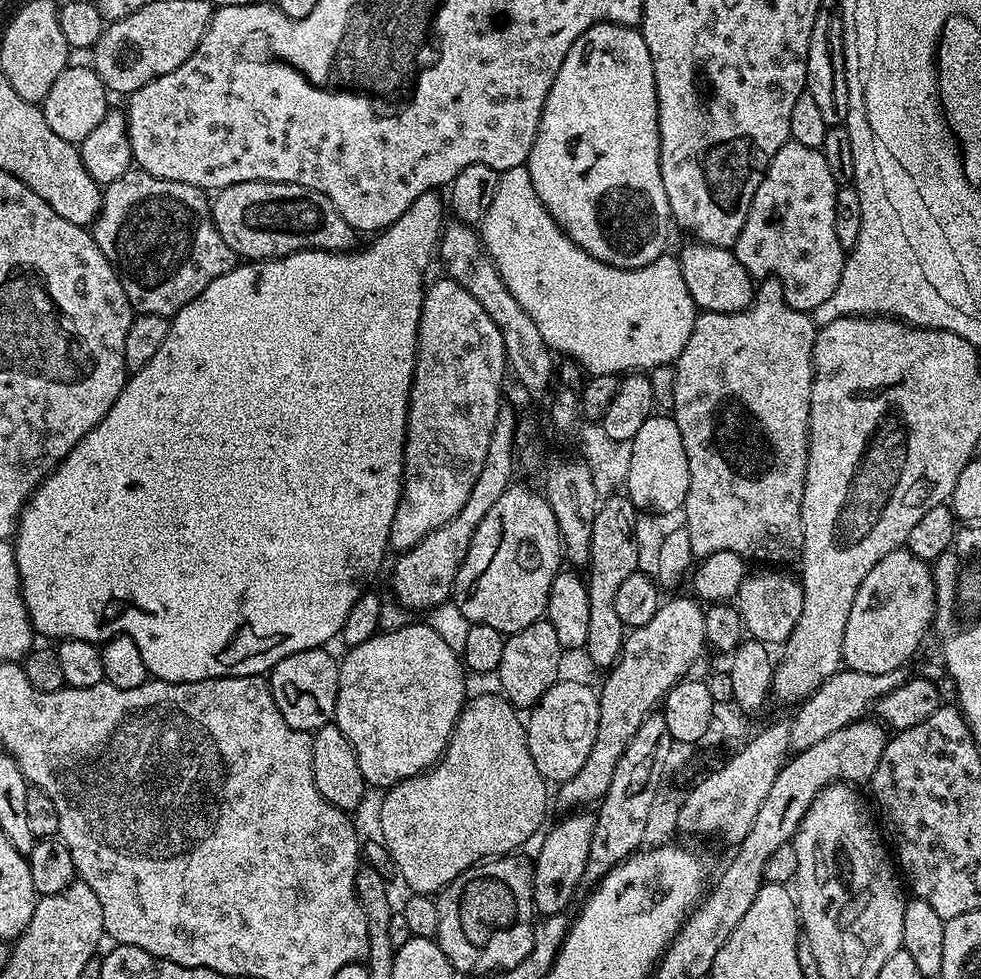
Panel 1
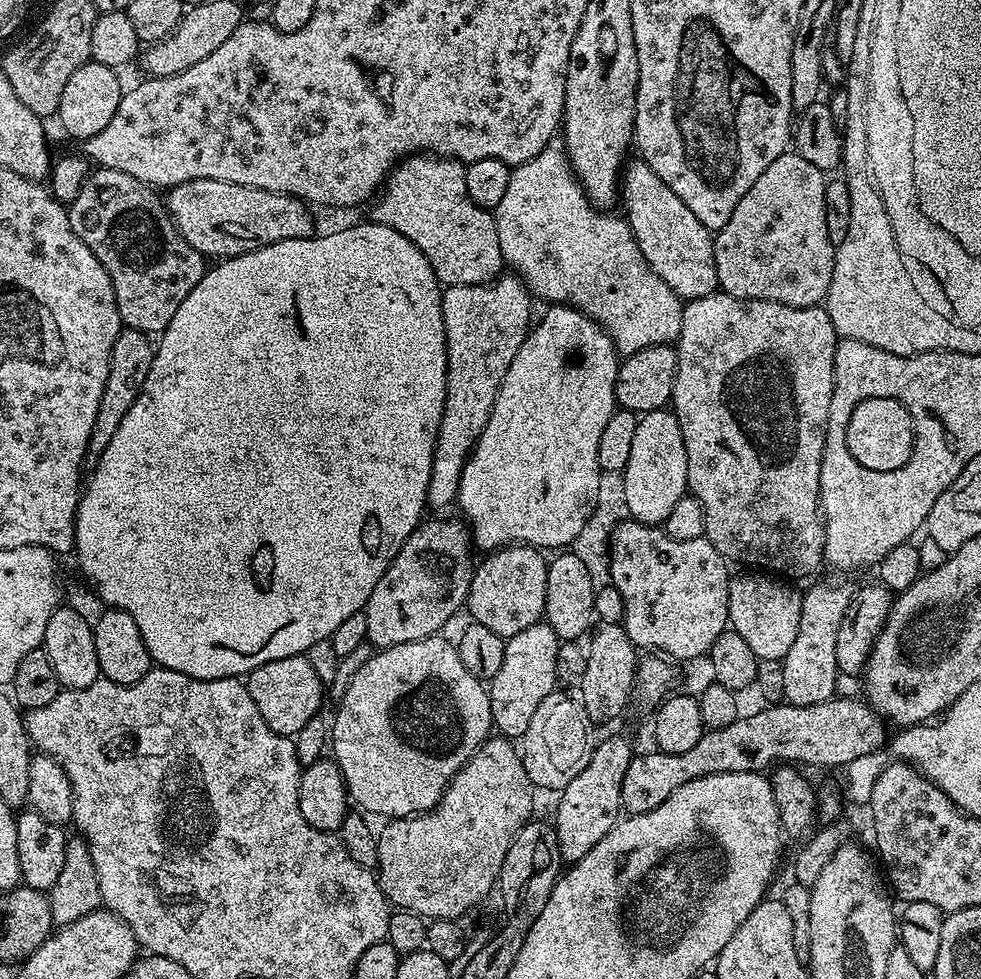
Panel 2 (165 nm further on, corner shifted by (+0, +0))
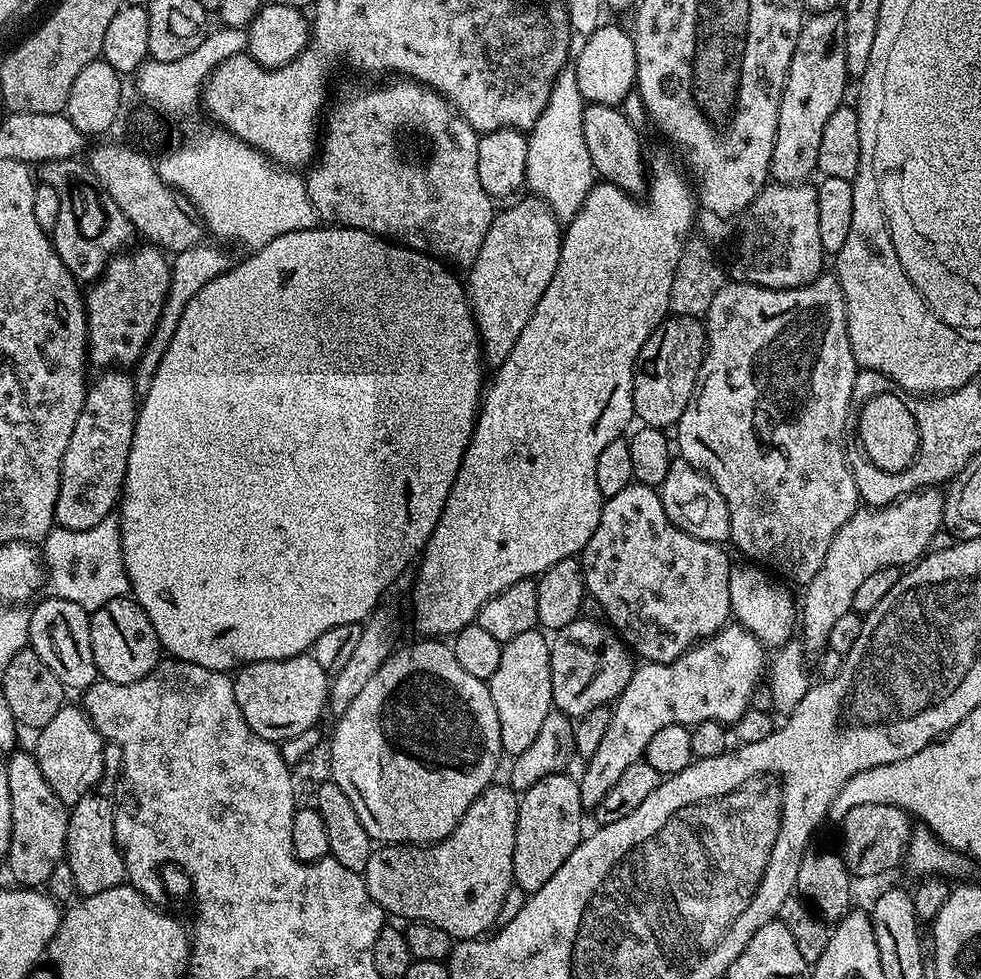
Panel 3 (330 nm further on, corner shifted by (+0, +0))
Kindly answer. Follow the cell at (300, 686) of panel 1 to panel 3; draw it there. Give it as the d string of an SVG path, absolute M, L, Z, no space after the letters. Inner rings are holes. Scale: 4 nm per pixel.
M311 654L291 656L285 660L256 660L253 664L243 665L235 673L232 685L234 686L234 702L238 702L238 710L242 710L242 718L246 718L246 726L254 730L267 740L283 742L298 738L304 730L310 730L321 723L320 715L325 715L328 703L328 673L314 662Z

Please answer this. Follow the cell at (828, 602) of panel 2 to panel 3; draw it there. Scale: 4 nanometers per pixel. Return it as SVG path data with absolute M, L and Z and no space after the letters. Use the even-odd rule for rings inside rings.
M939 487L919 488L881 508L861 506L834 534L822 570L803 589L802 643L805 653L819 654L828 647L830 630L842 614L852 611L854 590L874 570L911 566L933 547L932 539L942 532L944 492Z

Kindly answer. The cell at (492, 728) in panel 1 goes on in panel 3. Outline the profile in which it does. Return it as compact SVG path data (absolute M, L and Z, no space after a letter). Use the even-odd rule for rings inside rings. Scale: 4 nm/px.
M496 782L474 798L458 826L437 844L377 847L362 873L370 898L385 913L393 912L404 922L421 920L438 926L438 930L446 930L453 941L483 937L496 924L507 891L514 885L512 871L519 809L517 793Z

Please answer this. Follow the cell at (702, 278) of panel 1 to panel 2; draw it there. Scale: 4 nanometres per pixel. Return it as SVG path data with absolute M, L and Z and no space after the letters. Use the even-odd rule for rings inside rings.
M633 160L633 164L631 161L622 172L622 204L624 200L623 215L632 237L638 242L638 250L642 250L654 274L658 274L681 301L697 300L717 291L713 233L694 218L686 202L682 202L682 198L678 198L644 160Z

